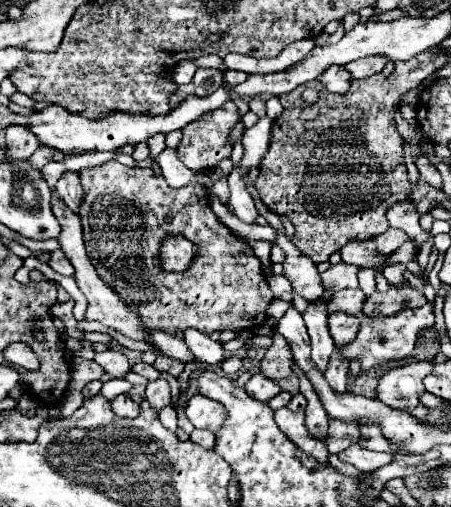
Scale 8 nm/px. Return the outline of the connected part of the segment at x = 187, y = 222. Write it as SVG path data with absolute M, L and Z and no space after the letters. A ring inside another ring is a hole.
M116 159L100 165L100 167L90 167L90 169L82 169L80 171L80 181L82 181L82 189L84 189L84 197L82 197L82 203L80 203L80 209L78 209L78 215L82 219L82 231L84 231L84 245L86 245L86 253L88 257L94 261L96 265L96 271L98 275L102 277L102 281L106 285L110 285L120 297L122 301L132 309L132 313L136 313L144 325L152 325L160 331L166 331L170 335L174 335L176 331L186 331L188 327L196 327L198 331L202 333L214 333L214 331L226 331L226 329L232 329L232 331L248 331L248 329L254 329L258 327L260 323L266 321L266 307L272 303L274 299L274 293L270 291L268 287L268 281L264 277L264 285L260 285L260 275L262 275L262 265L258 261L258 257L254 255L252 247L238 239L224 223L218 223L214 211L210 209L210 191L198 183L190 183L186 187L180 187L180 189L172 189L166 179L162 175L156 175L152 169L136 169L136 167L126 167L126 165L120 165ZM166 237L186 237L188 241L192 241L198 251L188 267L188 271L182 271L182 273L166 273L166 271L160 271L162 269L162 261L160 261L160 245Z

